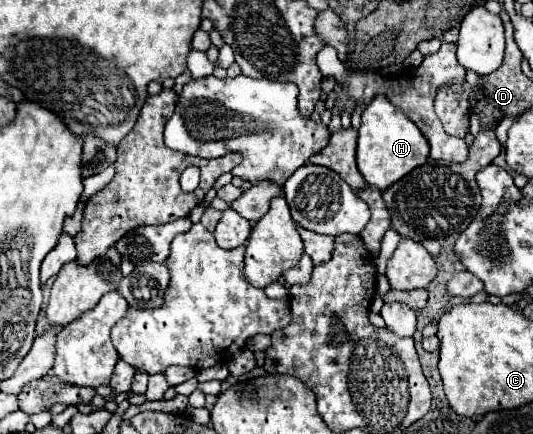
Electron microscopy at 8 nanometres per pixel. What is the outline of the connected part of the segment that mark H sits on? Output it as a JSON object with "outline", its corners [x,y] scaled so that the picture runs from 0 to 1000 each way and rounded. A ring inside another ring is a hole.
{"outline":[[[709,219],[679,260],[679,288],[672,297],[672,389],[690,426],[724,435],[750,417],[777,385],[799,376],[807,334],[784,293],[754,260],[750,247],[735,242],[724,219]]]}

